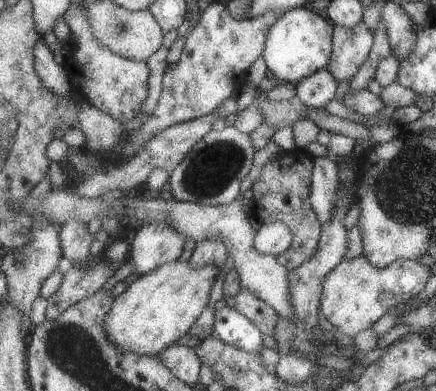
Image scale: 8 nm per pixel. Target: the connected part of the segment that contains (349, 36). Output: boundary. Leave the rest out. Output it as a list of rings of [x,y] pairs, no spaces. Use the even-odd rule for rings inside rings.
[[[363,21],[353,28],[334,27],[334,54],[327,69],[339,82],[351,81],[368,59],[376,33]]]

